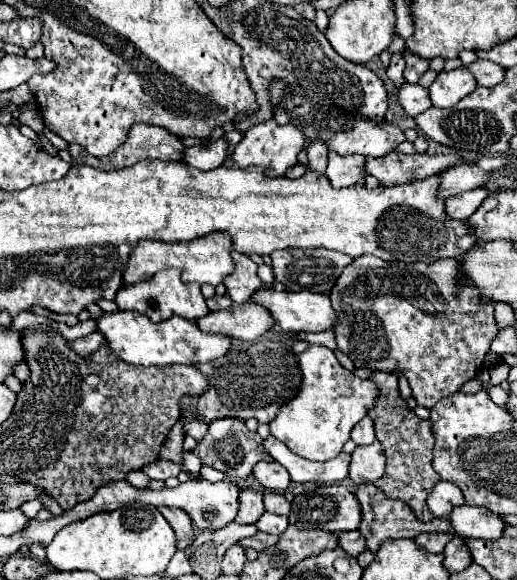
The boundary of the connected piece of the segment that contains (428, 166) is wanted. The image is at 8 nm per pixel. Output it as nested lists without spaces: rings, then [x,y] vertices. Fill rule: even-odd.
[[[391,151],[377,159],[367,157],[367,173],[377,177],[381,185],[403,185],[407,181],[437,175],[459,163],[463,163],[463,159],[457,155],[403,155]]]

